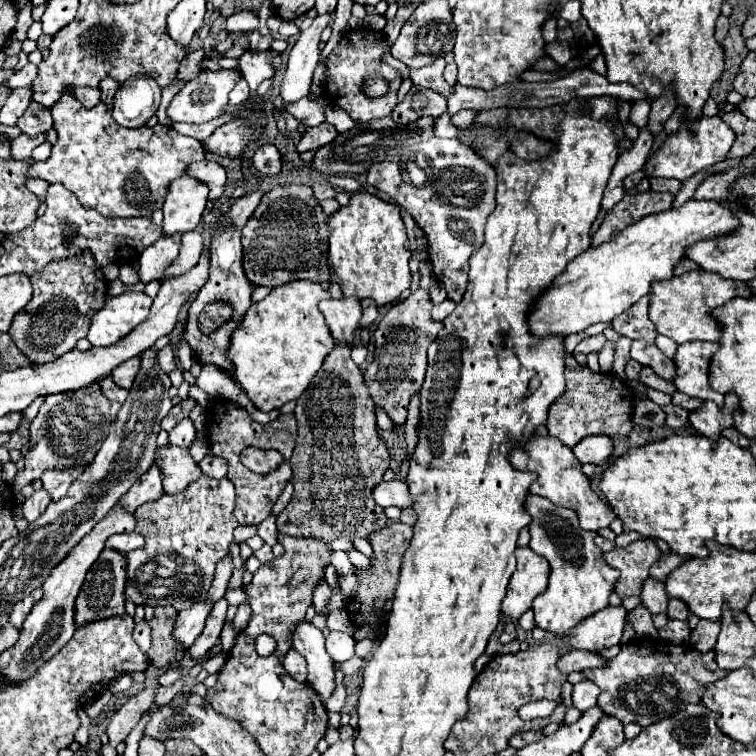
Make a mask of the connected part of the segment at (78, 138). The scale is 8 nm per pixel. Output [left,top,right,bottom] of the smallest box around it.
[29,89,205,217]

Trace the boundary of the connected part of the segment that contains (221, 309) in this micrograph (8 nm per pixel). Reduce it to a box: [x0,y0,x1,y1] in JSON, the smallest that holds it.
[199,301,233,335]

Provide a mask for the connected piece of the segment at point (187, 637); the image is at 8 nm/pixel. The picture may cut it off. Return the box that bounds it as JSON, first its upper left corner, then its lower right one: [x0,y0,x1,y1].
[173,599,213,649]

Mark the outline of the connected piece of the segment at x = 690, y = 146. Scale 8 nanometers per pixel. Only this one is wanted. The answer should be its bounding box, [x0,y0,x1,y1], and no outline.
[645,115,735,181]

